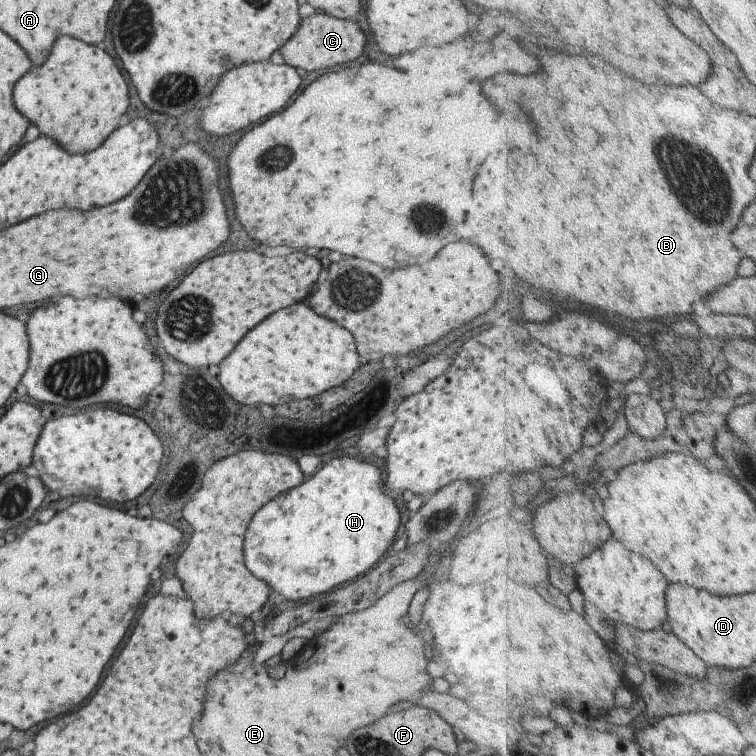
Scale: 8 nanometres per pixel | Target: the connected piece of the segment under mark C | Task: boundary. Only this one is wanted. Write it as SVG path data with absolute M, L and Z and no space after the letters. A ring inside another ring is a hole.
M321 13L301 19L295 32L278 48L284 64L305 74L312 70L325 70L331 66L347 64L347 61L359 57L363 52L365 34L353 21L336 19Z

